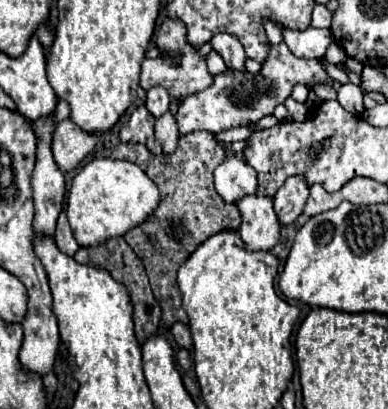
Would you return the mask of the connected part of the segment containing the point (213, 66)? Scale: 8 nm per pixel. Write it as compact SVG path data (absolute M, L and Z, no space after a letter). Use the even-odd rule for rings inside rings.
M211 52L211 54L207 56L207 66L209 66L209 74L211 74L211 76L215 76L215 74L227 70L223 58L221 58L217 52Z

